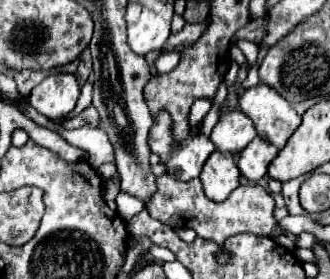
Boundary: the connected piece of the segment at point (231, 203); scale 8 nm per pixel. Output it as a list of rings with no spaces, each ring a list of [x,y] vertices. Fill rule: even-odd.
[[[170,174],[157,177],[158,192],[154,194],[154,200],[146,206],[150,216],[168,224],[168,226],[186,226],[190,220],[204,220],[204,236],[212,236],[218,244],[222,244],[228,236],[250,232],[256,236],[266,236],[276,242],[280,242],[284,248],[294,250],[294,240],[286,238],[284,234],[274,236],[276,230],[282,230],[278,220],[274,218],[274,198],[258,184],[240,184],[224,202],[212,202],[204,196],[202,184],[198,178],[190,182],[174,180]]]

